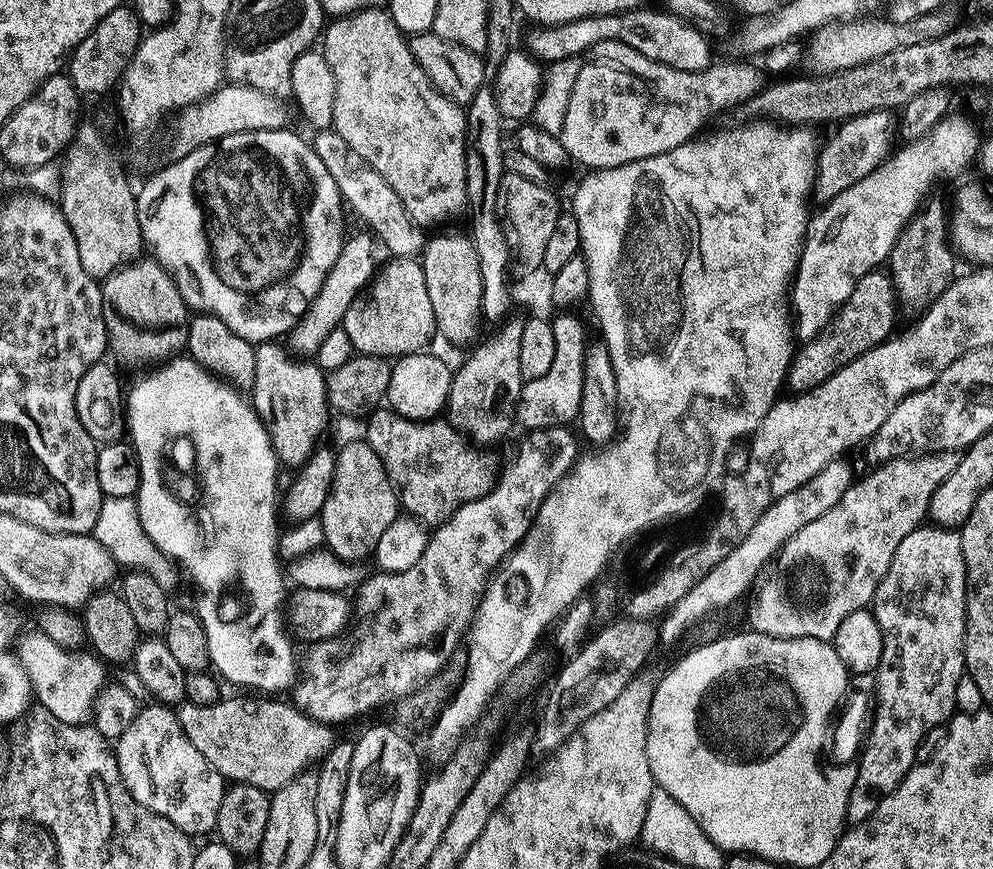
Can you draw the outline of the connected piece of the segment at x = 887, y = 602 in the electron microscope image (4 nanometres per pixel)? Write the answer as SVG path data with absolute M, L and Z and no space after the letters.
M921 526L906 534L898 550L894 550L890 570L878 582L870 611L882 630L882 658L875 671L874 715L859 750L858 778L854 778L854 790L850 790L848 820L852 824L862 823L878 810L882 798L889 796L918 763L924 735L939 724L947 725L956 712L954 690L958 690L958 678L966 674L964 631L968 617L968 579L959 531Z

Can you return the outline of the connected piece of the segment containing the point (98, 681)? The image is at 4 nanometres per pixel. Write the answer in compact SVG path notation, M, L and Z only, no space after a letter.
M39 630L24 632L21 636L19 633L14 644L16 661L20 663L22 670L26 670L35 703L64 724L87 725L93 719L96 695L106 683L105 665L95 655L84 653L58 646Z

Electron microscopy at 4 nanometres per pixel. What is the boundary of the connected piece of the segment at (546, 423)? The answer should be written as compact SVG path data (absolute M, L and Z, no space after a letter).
M560 314L552 320L554 330L554 362L550 365L550 370L542 374L542 378L537 380L525 380L524 388L520 391L520 397L516 403L516 420L524 427L524 430L535 430L538 428L558 428L568 426L579 417L580 403L582 402L582 366L584 365L584 324L576 317L576 314Z

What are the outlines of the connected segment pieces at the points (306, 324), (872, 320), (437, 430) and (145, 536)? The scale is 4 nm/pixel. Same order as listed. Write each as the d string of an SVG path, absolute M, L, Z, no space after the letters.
M352 235L345 239L342 250L338 254L338 262L334 262L334 266L326 274L326 282L322 282L322 290L318 290L316 297L308 304L308 309L301 314L291 332L287 333L286 341L288 340L289 344L287 347L293 353L301 352L300 356L304 358L315 354L322 346L322 342L326 342L326 334L341 327L344 315L356 296L368 288L378 269L376 252L372 249L373 241L369 240L364 236Z
M877 270L863 276L858 286L854 286L854 294L846 298L843 306L828 321L827 327L816 336L805 339L804 345L795 349L792 365L788 367L787 387L792 387L791 391L796 394L814 390L814 386L822 386L826 378L836 373L837 368L846 366L866 350L884 343L893 335L892 322L897 310L898 301L892 290L891 275Z
M387 406L376 408L366 421L368 445L380 455L398 485L401 505L425 525L443 524L463 504L482 498L498 483L495 458L468 444L469 437L455 423L447 424L444 418L408 420Z
M107 497L102 502L102 510L98 510L98 522L94 529L94 535L99 544L106 546L107 550L117 565L125 569L145 572L162 586L162 590L169 594L175 593L176 583L182 580L182 572L174 563L172 557L168 556L152 540L150 534L146 532L142 522L138 504L133 497Z

